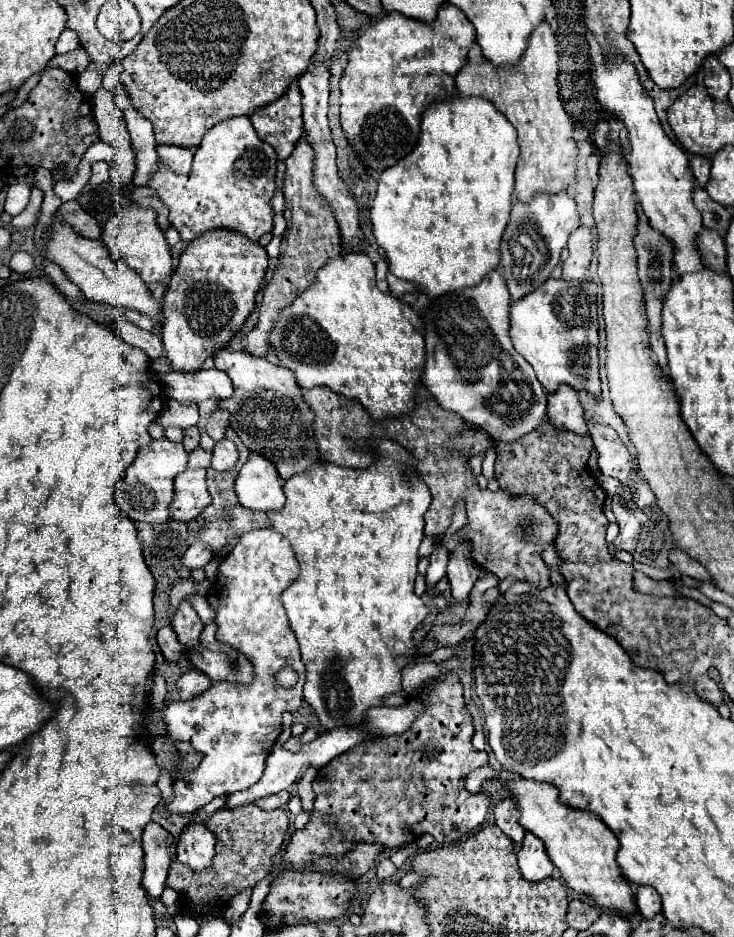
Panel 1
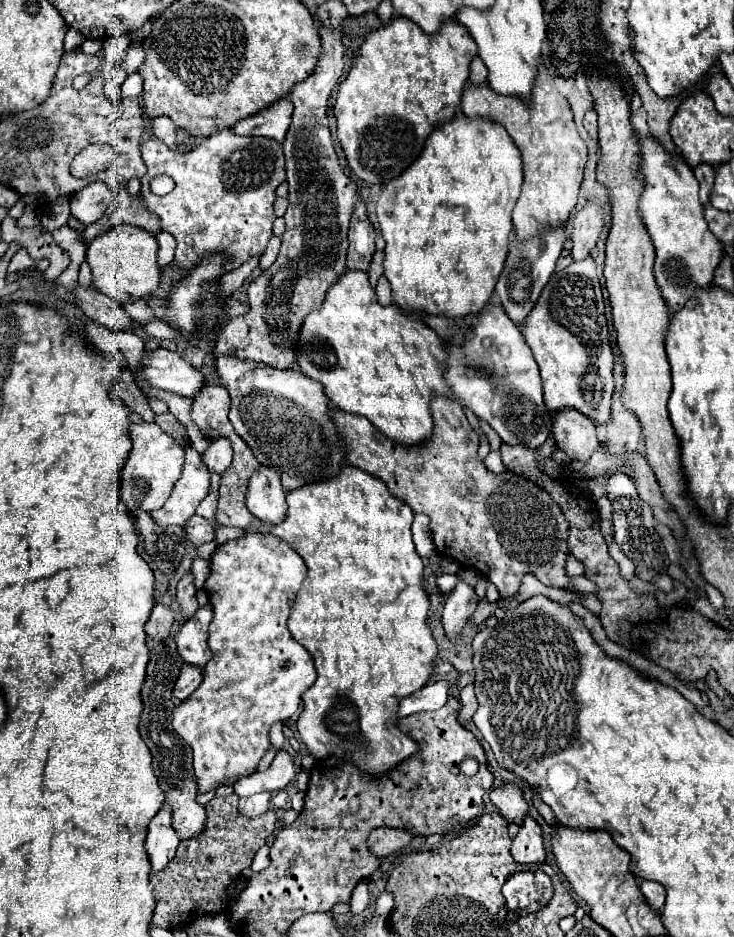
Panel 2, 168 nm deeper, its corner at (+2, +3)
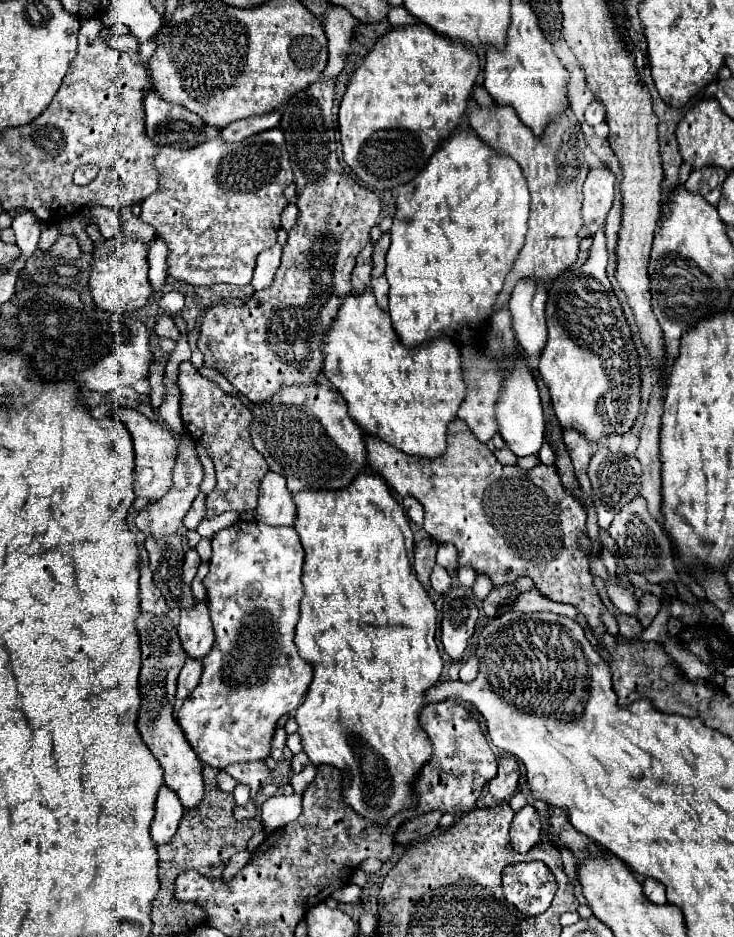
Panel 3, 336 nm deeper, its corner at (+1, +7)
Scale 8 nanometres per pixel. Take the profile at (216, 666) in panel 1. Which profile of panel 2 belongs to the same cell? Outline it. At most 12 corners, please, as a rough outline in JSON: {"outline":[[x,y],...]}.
{"outline":[[204,605],[176,633],[182,659],[204,669],[212,651],[208,625],[212,607]]}

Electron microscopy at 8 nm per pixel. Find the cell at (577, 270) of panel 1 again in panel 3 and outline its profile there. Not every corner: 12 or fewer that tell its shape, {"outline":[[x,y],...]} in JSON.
{"outline":[[603,165],[583,185],[581,215],[589,237],[607,219],[615,177]]}

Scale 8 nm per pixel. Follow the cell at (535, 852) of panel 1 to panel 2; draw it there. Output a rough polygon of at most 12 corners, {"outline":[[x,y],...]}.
{"outline":[[524,817],[512,839],[512,857],[522,865],[546,859],[542,827]]}

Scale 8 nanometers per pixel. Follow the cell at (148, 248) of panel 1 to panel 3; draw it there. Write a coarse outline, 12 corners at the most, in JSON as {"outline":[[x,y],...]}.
{"outline":[[125,239],[93,257],[97,307],[127,313],[147,303],[149,243]]}

